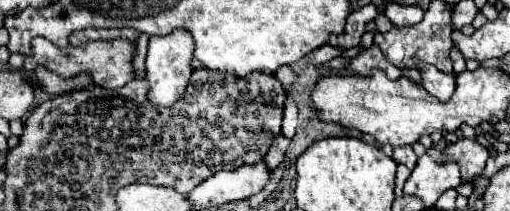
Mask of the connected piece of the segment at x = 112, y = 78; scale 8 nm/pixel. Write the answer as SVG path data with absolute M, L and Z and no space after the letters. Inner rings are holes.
M35 37L31 41L31 63L35 67L47 67L53 73L59 73L61 77L73 77L79 73L89 73L93 83L97 83L99 87L107 87L107 89L119 89L121 85L129 83L131 79L135 79L135 69L133 69L133 57L135 57L135 41L129 39L113 39L113 41L91 41L87 45L79 45L73 47L69 45L67 49L59 49L55 47L51 41L43 39L43 37Z

